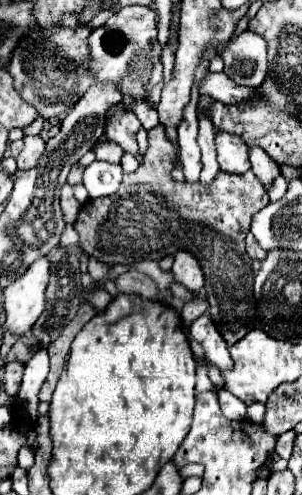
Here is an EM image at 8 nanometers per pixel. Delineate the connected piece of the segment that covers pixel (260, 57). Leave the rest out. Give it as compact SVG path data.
M244 31L222 55L224 73L238 85L260 87L266 81L266 41L264 37Z

